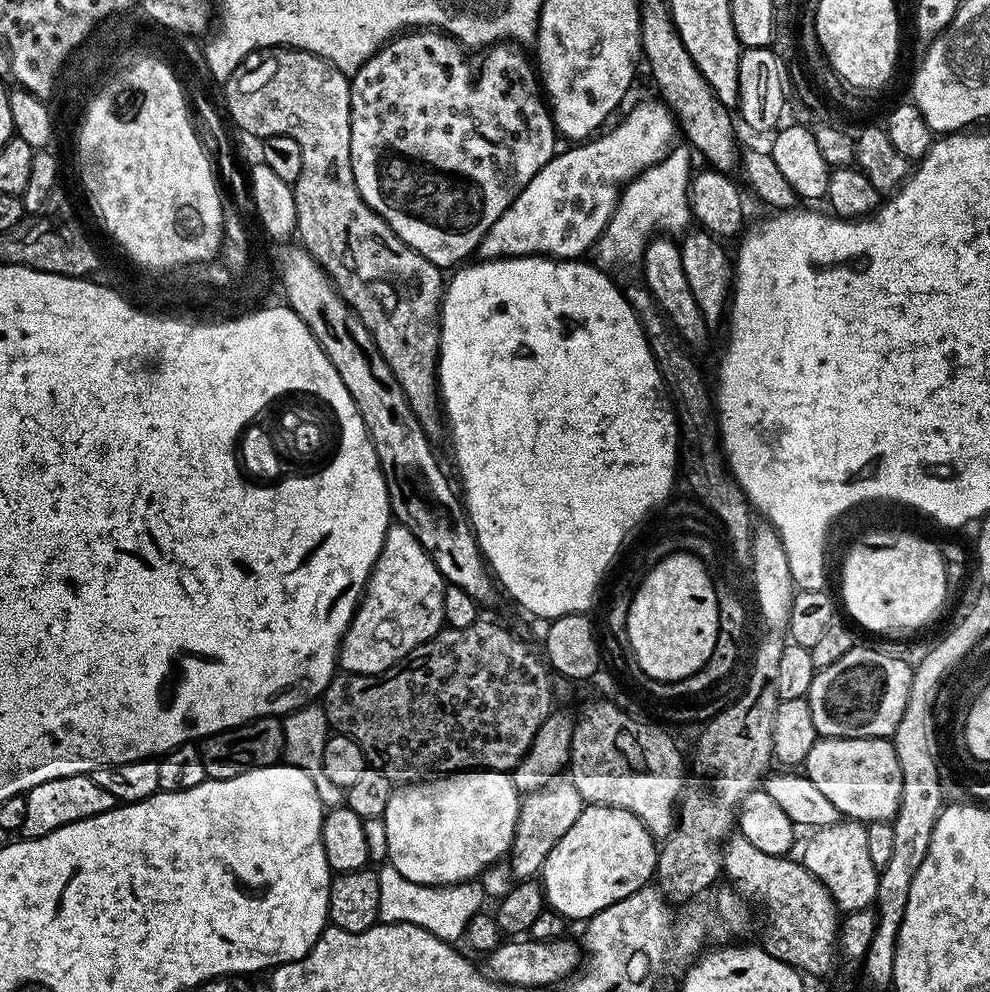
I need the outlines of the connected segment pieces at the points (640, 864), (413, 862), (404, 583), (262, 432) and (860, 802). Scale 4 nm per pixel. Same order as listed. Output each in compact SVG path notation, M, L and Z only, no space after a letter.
M601 804L585 806L582 814L578 814L578 822L574 822L574 826L562 834L562 842L550 850L544 863L542 887L547 907L562 914L569 922L586 922L594 914L606 910L606 906L614 906L614 902L622 902L622 898L645 887L656 871L657 851L657 841L648 833L644 823L628 810Z
M487 770L437 774L393 787L383 815L391 867L396 868L398 874L410 878L410 882L419 884L443 886L475 881L479 872L487 873L493 864L507 857L512 847L521 799L521 793L509 773Z
M395 522L389 524L388 533L382 542L382 550L374 562L372 573L368 576L364 594L360 597L360 605L356 607L350 626L340 643L339 667L353 676L376 676L397 664L422 642L434 638L434 634L438 634L440 629L445 627L442 614L445 587L444 576L438 570L438 566L434 566L430 554L422 550L418 538L414 538L414 534L406 530L406 526Z
M306 388L300 400L270 400L266 406L250 418L248 424L239 424L238 460L244 462L244 470L256 474L256 476L276 476L287 484L289 480L297 476L312 477L314 473L322 474L340 460L340 448L344 448L344 420L340 420L340 412L332 408L332 400L328 396L320 396L320 392L312 392L312 388Z
M827 738L817 739L806 761L806 774L830 802L849 821L871 822L873 820L893 821L902 798L902 766L898 766L898 754L891 739L877 738Z

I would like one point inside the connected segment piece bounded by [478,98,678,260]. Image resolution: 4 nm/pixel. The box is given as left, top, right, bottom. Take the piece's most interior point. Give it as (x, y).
(563, 210)

